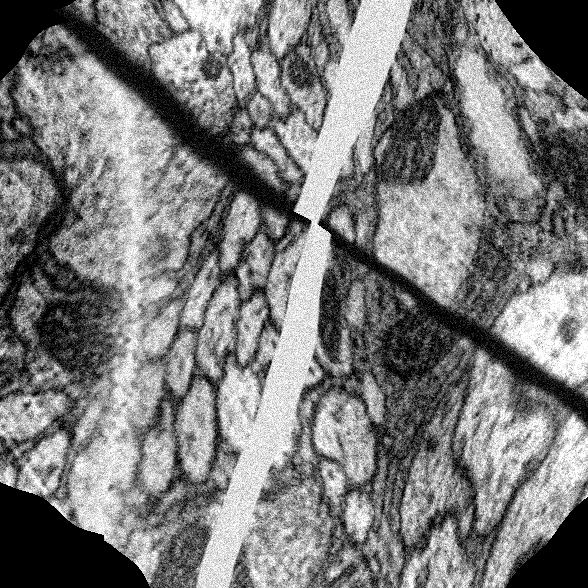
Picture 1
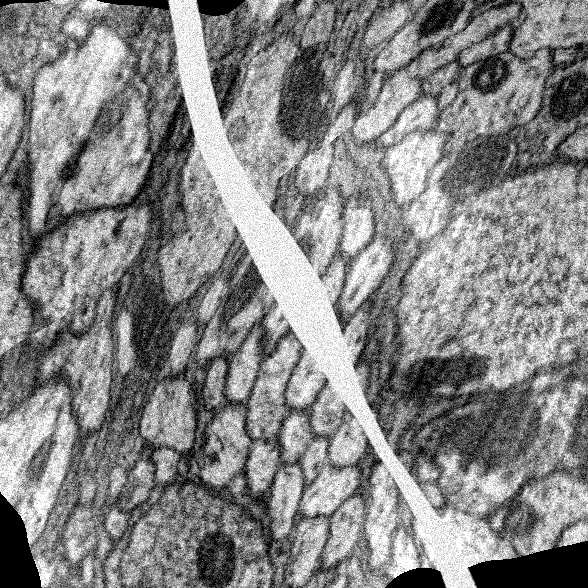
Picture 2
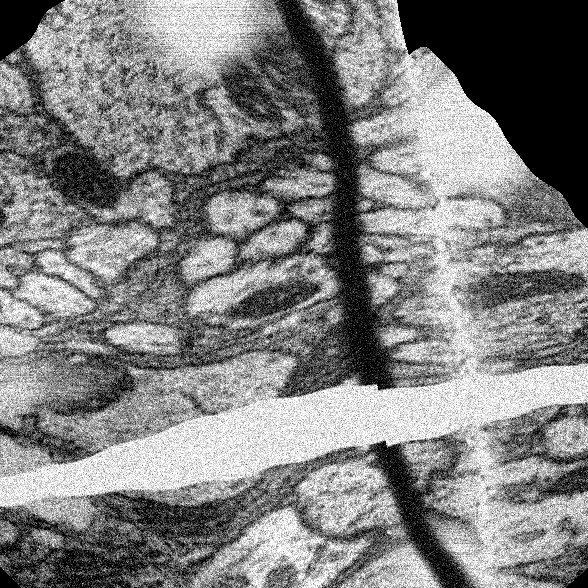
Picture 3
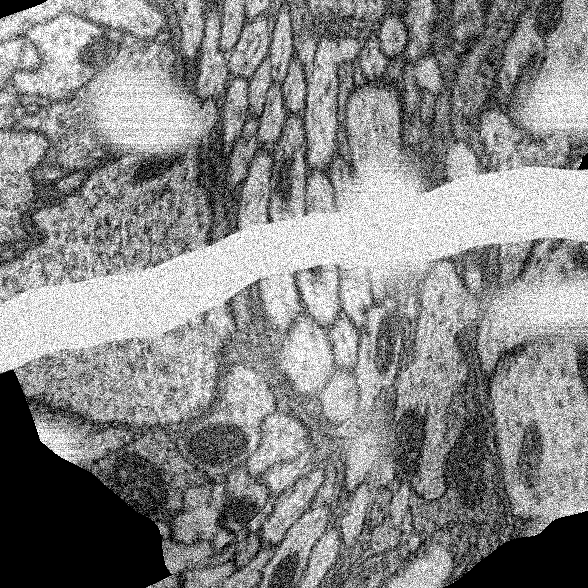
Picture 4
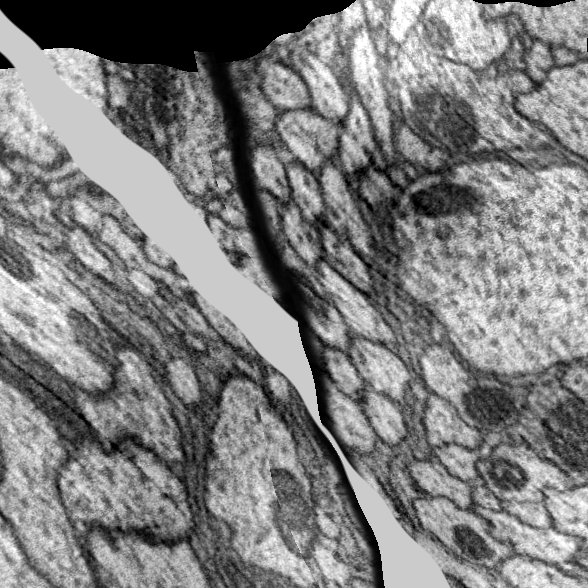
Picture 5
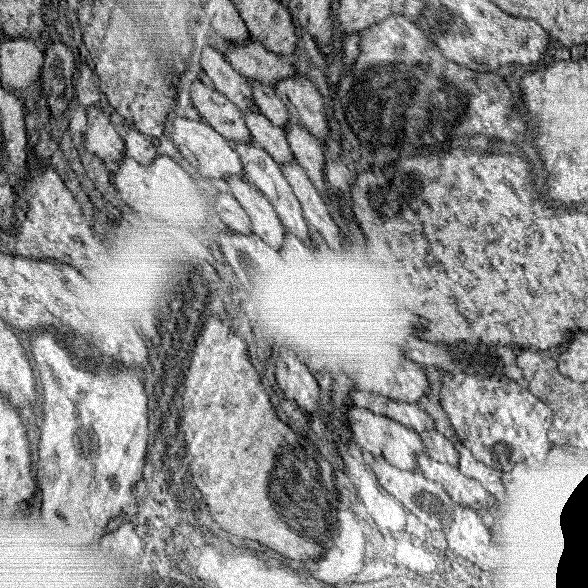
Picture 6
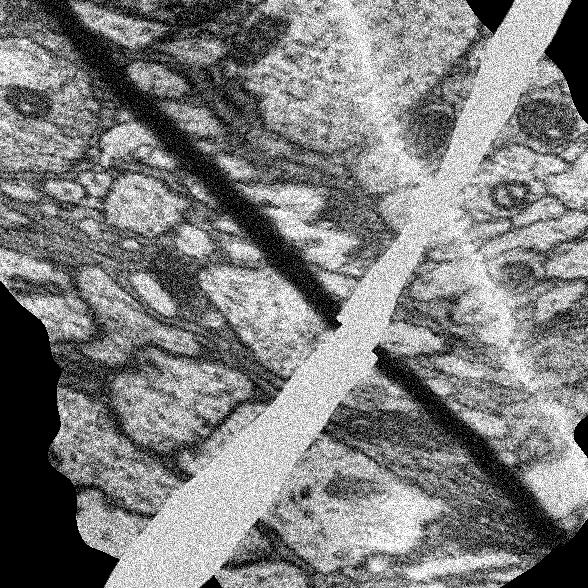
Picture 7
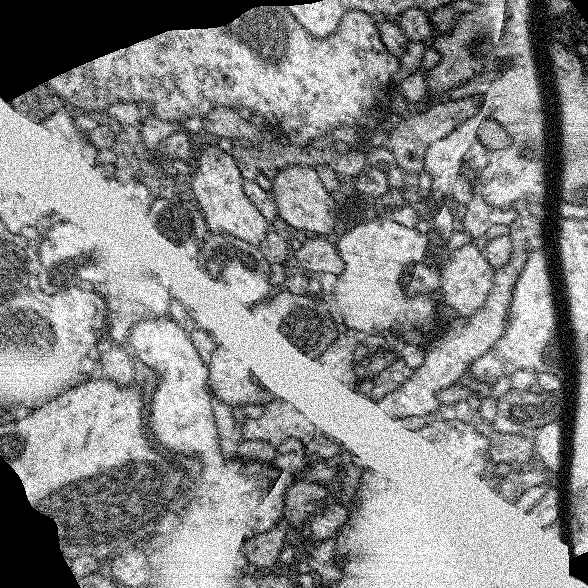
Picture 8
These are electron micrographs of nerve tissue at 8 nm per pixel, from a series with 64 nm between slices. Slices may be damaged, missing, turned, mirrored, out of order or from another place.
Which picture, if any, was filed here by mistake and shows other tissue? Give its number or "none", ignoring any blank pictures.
8

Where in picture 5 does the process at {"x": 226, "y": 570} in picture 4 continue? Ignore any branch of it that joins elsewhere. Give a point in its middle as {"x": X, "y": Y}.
{"x": 534, "y": 514}

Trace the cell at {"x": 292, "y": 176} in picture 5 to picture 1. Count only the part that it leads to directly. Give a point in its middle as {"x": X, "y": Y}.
{"x": 148, "y": 396}

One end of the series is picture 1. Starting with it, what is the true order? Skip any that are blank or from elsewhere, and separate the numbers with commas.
1, 6, 3, 2, 7, 4, 5

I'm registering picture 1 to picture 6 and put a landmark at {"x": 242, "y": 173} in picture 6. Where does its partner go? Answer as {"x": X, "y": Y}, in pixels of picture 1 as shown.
{"x": 233, "y": 345}

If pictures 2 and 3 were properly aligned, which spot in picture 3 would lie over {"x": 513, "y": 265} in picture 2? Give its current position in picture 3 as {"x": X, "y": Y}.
{"x": 133, "y": 73}

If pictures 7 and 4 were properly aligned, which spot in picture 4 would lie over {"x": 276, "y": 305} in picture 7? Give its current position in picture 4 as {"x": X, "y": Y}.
{"x": 442, "y": 332}

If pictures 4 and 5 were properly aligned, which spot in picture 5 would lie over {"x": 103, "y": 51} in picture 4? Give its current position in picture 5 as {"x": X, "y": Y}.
{"x": 432, "y": 42}

